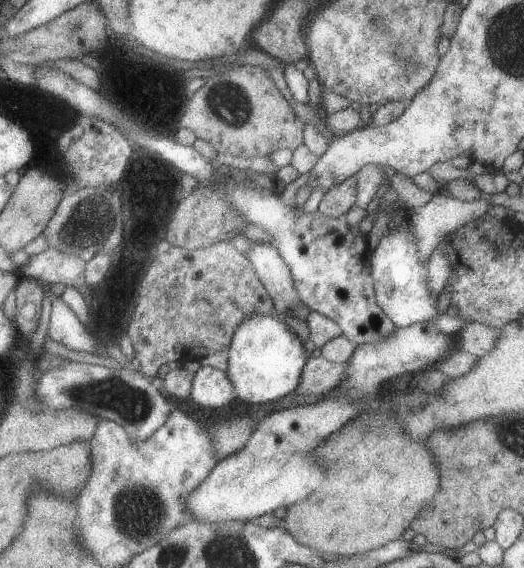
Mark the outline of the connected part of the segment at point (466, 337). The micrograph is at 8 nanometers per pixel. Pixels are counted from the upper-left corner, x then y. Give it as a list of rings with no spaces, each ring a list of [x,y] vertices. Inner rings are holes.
[[[471,321],[459,336],[463,349],[473,356],[484,357],[495,346],[500,329]]]

